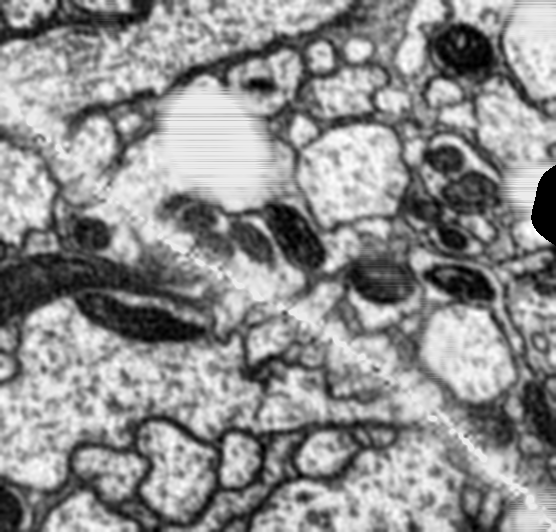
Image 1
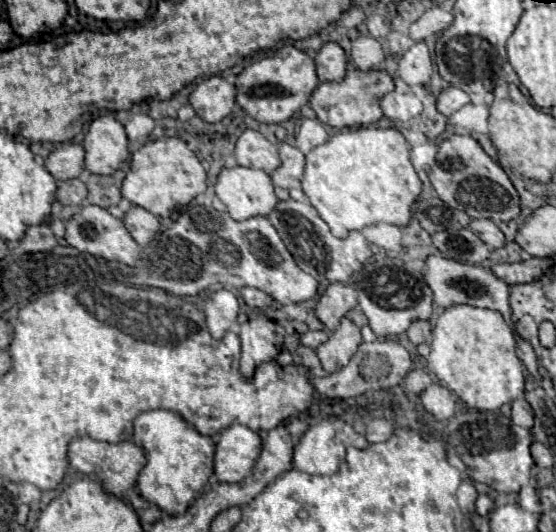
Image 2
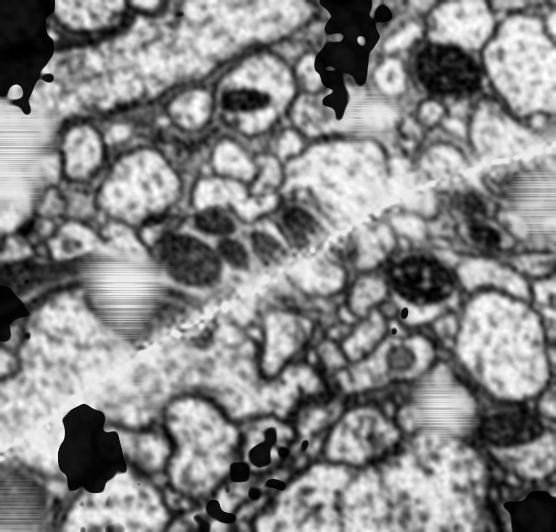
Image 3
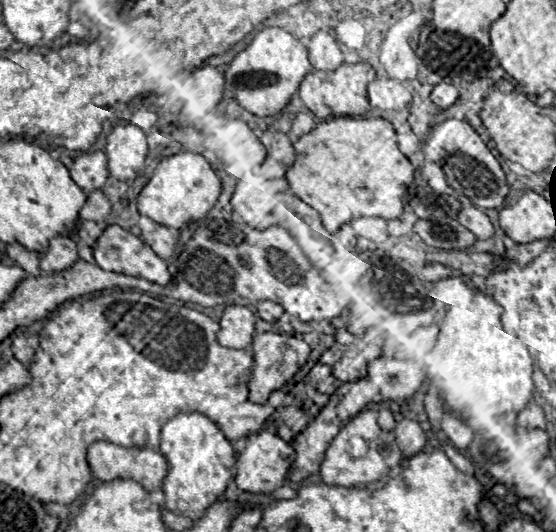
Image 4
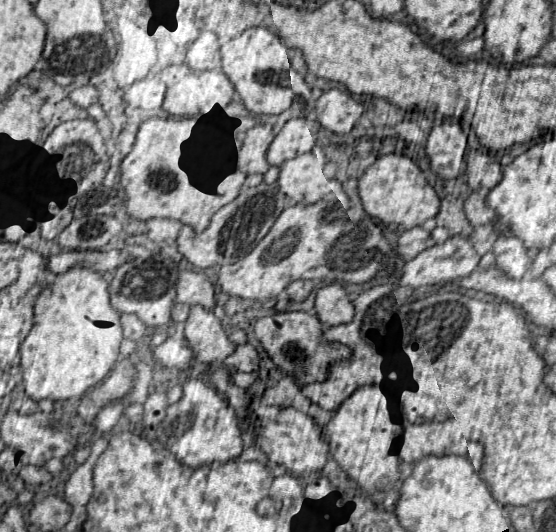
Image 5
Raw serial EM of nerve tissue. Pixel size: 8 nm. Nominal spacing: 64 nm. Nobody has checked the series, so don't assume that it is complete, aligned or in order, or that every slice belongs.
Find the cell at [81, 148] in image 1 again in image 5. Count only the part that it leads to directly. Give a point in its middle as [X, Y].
[446, 145]

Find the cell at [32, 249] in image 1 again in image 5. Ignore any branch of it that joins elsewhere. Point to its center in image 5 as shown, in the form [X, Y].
[510, 254]

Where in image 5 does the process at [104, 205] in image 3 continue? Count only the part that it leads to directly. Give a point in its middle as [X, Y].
[393, 190]

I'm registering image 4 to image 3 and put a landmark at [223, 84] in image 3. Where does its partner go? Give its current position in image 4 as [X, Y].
[231, 64]

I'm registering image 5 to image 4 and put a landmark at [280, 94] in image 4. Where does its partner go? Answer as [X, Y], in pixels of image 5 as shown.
[253, 93]

